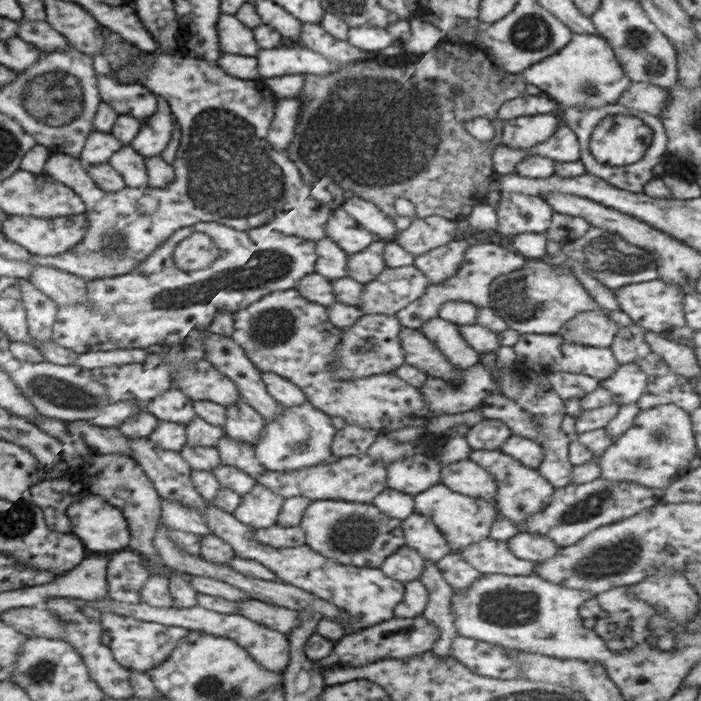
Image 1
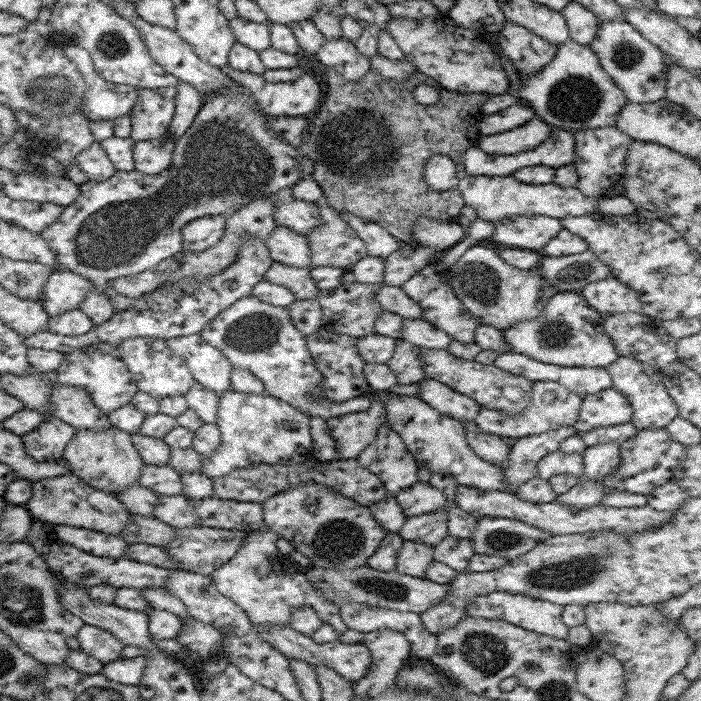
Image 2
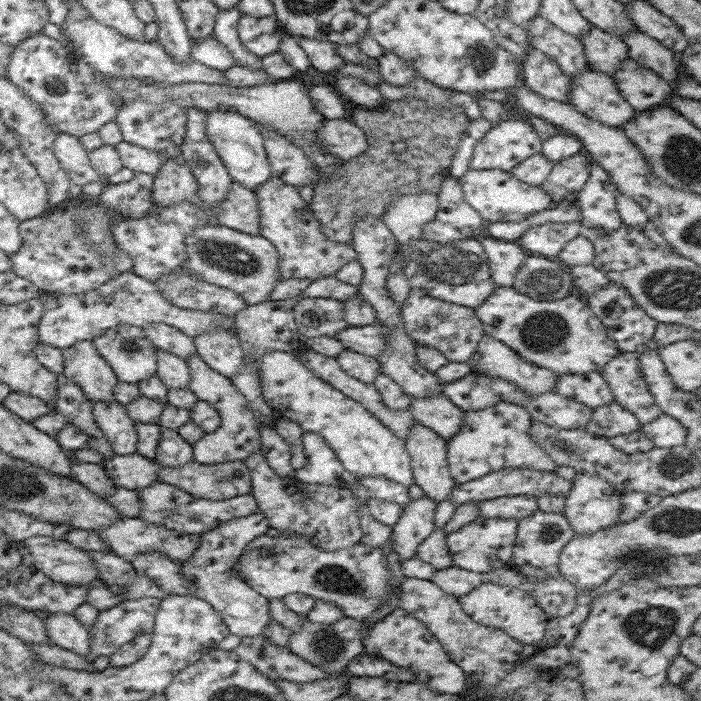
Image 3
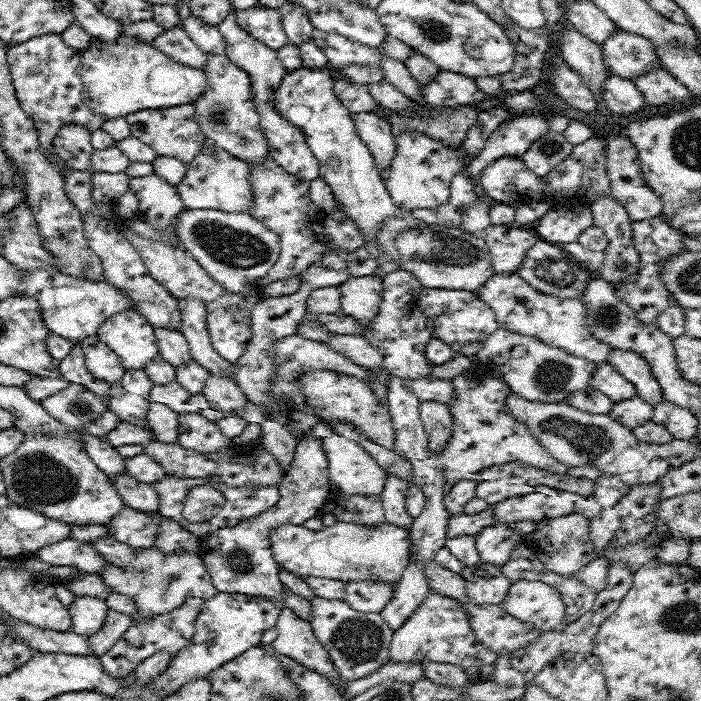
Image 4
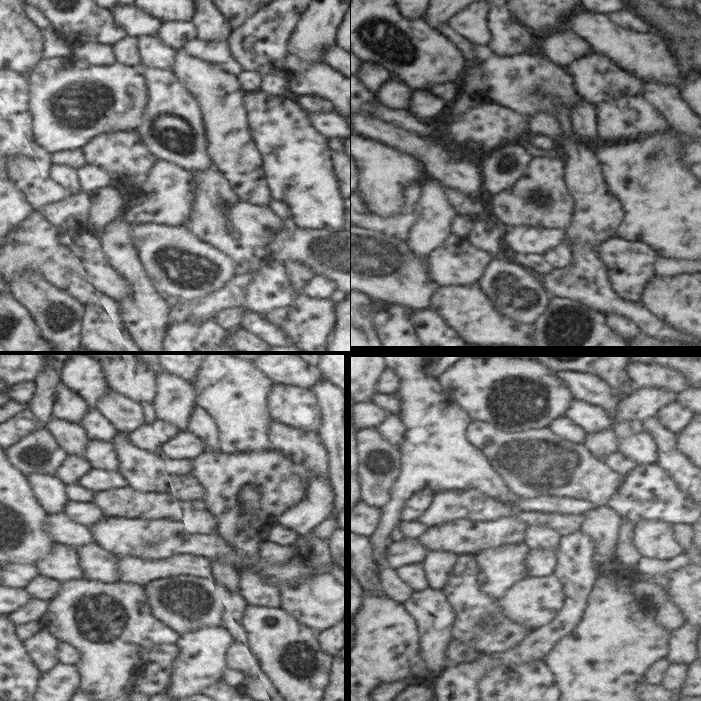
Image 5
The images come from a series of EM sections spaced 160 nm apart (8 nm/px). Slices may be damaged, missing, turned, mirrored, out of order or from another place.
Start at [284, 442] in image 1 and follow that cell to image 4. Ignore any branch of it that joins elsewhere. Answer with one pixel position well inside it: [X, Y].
[193, 313]

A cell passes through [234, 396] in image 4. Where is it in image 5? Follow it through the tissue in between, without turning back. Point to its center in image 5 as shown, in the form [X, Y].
[175, 403]

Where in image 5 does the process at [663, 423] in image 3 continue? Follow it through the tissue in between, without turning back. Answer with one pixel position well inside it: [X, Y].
[635, 444]

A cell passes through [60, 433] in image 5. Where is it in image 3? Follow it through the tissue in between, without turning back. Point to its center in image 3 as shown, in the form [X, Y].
[111, 416]

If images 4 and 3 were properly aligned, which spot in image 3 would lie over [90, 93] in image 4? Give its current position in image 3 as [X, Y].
[76, 100]

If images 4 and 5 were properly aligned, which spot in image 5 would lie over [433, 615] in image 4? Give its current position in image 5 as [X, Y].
[388, 637]

